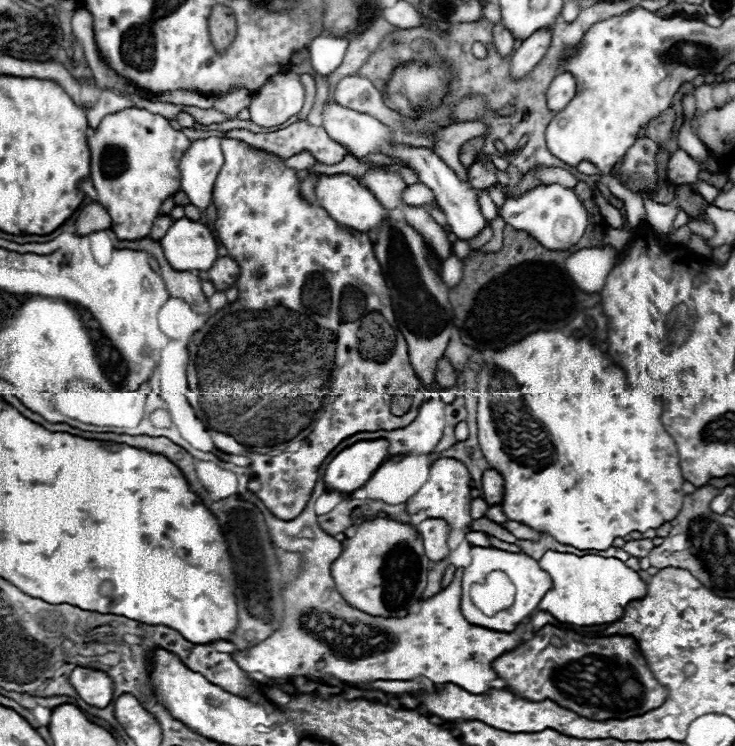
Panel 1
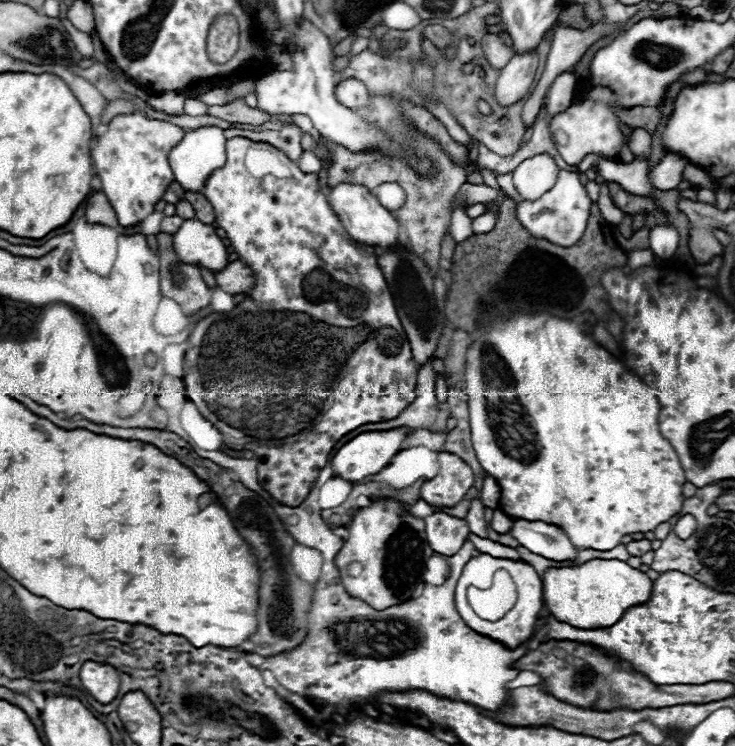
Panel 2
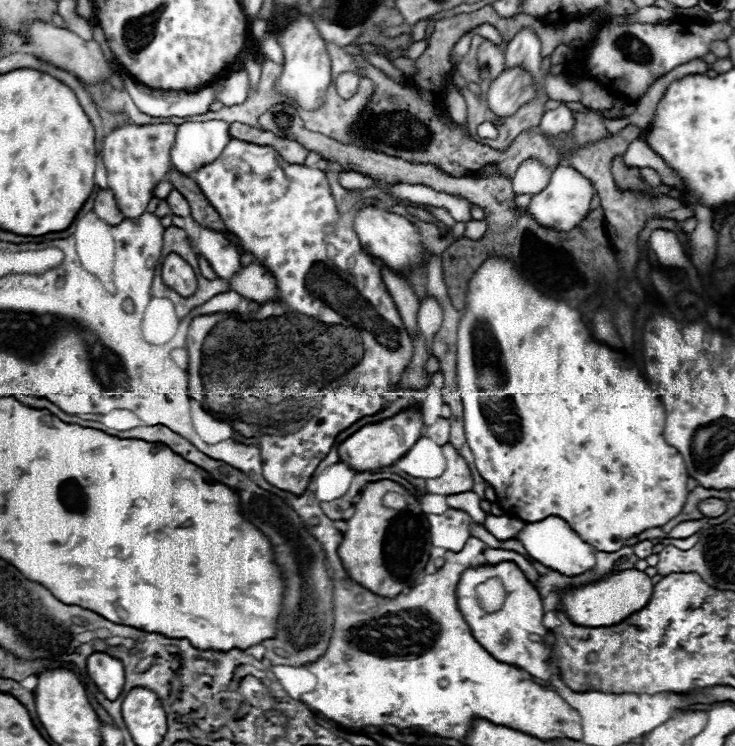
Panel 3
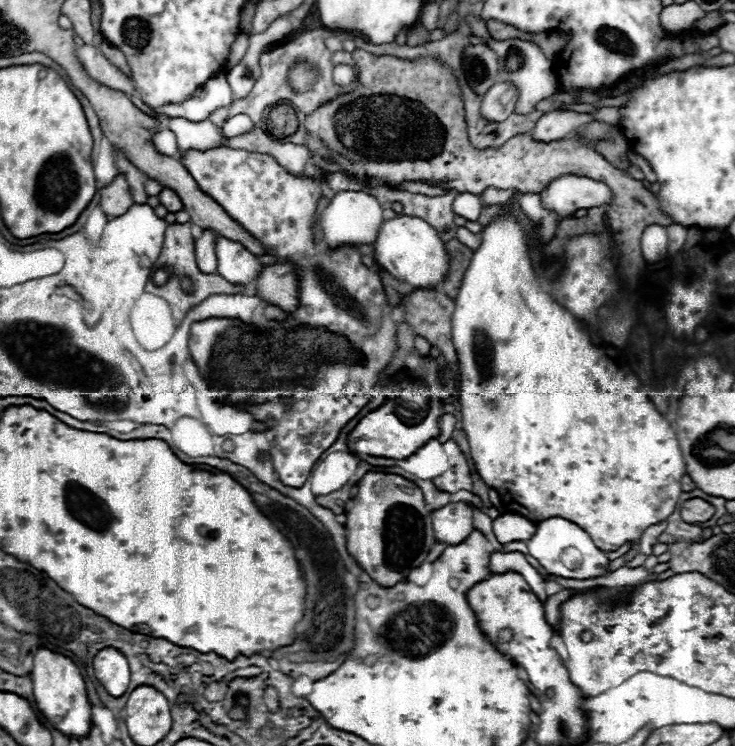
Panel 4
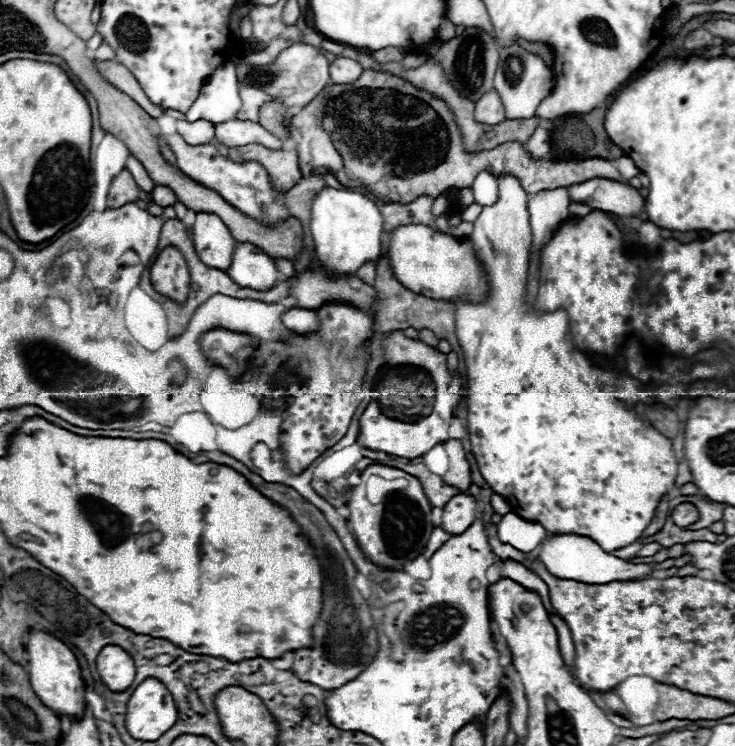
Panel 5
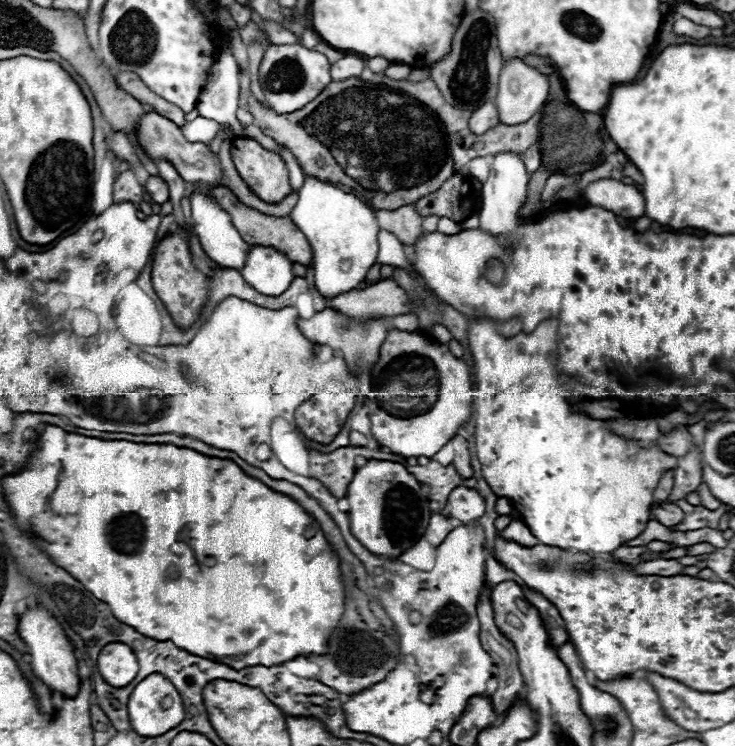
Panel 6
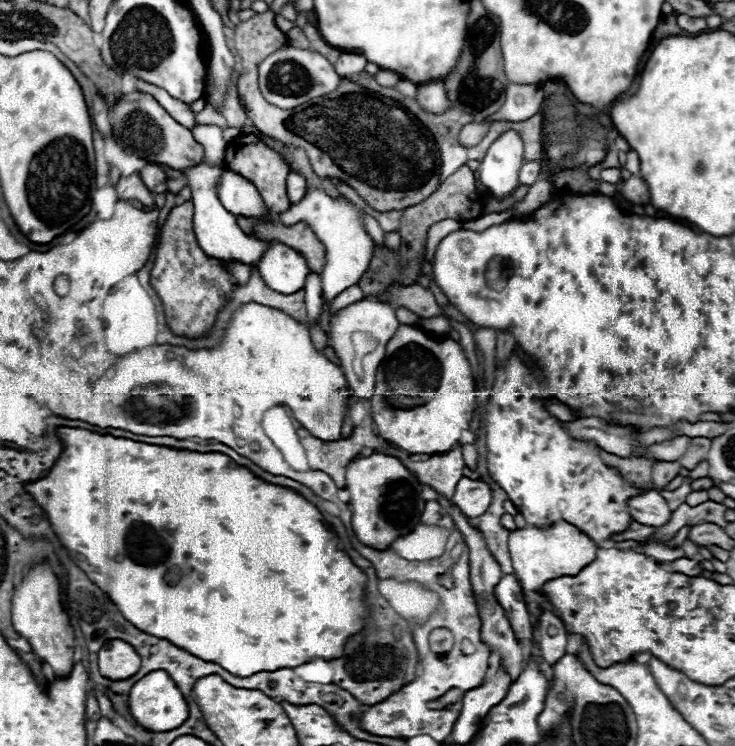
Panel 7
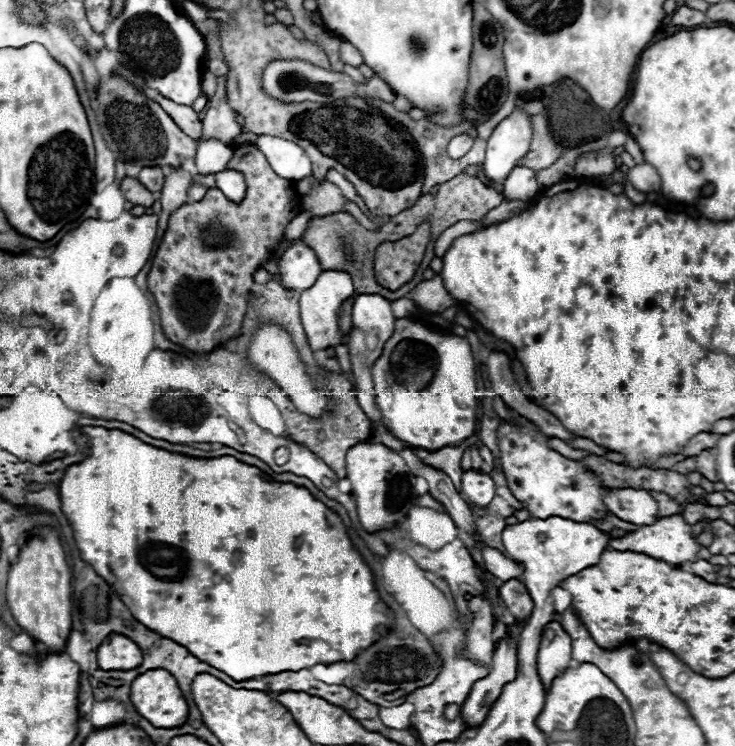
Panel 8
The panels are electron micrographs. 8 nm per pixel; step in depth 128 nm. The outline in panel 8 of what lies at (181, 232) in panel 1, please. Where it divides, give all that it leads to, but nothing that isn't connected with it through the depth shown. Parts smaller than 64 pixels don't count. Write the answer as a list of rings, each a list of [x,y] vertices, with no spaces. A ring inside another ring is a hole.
[[[294,242],[290,248],[286,248],[278,260],[278,278],[284,288],[290,290],[302,292],[310,288],[320,276],[320,272],[322,268],[314,250],[302,242]]]

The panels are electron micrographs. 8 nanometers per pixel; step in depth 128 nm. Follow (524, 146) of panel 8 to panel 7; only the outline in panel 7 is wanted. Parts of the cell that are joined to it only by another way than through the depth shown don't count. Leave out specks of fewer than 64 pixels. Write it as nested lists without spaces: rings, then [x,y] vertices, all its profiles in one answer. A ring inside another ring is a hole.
[[[512,130],[502,134],[498,142],[490,146],[484,160],[480,162],[478,176],[480,182],[498,200],[510,196],[518,186],[518,174],[524,162],[524,144]]]

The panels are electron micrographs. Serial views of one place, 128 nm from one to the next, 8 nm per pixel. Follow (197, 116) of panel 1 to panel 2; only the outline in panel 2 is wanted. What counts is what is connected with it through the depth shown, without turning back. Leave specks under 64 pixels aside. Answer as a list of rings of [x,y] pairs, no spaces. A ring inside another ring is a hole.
[[[234,102],[228,106],[208,106],[206,114],[222,118],[226,122],[242,122],[242,124],[262,124],[262,122],[270,120],[270,116],[262,114],[256,108],[246,106],[244,102]]]

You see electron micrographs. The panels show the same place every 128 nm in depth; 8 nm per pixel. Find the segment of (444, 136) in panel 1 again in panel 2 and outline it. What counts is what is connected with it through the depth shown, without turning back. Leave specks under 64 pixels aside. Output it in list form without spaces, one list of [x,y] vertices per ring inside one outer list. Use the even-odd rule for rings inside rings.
[[[346,78],[340,84],[336,84],[334,94],[336,94],[336,100],[350,110],[358,110],[358,108],[364,108],[370,104],[368,88],[362,82],[358,82],[356,78]],[[458,206],[454,212],[452,212],[452,222],[450,222],[450,236],[456,240],[456,242],[462,242],[466,238],[470,238],[474,232],[470,228],[470,218],[466,216],[464,208]]]

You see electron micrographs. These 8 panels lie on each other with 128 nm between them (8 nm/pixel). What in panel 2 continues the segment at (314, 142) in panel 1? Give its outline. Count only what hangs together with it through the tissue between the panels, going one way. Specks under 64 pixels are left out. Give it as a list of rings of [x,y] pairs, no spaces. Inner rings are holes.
[[[284,126],[282,130],[264,130],[264,132],[252,132],[252,130],[238,130],[238,128],[230,128],[224,130],[226,138],[234,138],[234,136],[242,136],[242,138],[250,138],[252,142],[268,142],[274,148],[282,150],[290,160],[298,160],[302,156],[302,146],[300,146],[300,128],[298,126]]]

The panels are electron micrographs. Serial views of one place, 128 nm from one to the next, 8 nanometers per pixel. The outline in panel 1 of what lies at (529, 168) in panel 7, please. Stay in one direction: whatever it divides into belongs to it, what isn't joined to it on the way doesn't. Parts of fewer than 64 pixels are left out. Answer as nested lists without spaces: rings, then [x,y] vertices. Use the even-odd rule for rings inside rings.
[[[570,72],[558,74],[548,88],[548,108],[560,112],[576,94],[576,78]]]

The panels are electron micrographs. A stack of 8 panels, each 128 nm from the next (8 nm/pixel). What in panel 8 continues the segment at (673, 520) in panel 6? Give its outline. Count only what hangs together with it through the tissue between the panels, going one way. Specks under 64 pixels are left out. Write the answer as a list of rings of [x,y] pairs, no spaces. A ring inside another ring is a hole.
[[[614,488],[606,496],[606,506],[620,520],[636,526],[648,526],[658,520],[658,502],[646,490]]]

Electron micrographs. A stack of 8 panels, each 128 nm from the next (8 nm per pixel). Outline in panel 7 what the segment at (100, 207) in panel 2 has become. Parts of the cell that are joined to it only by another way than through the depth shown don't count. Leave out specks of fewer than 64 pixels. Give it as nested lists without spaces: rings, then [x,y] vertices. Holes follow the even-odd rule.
[[[130,174],[130,176],[122,176],[116,184],[116,192],[120,200],[138,200],[144,206],[152,206],[152,192],[144,186],[144,182],[140,180],[138,174]]]

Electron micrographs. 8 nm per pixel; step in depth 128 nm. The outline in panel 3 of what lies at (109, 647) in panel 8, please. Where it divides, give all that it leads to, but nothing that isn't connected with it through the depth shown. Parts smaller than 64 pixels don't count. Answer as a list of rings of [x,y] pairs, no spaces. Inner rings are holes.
[[[92,654],[86,660],[86,672],[98,690],[108,698],[116,700],[124,688],[124,664],[108,654]]]

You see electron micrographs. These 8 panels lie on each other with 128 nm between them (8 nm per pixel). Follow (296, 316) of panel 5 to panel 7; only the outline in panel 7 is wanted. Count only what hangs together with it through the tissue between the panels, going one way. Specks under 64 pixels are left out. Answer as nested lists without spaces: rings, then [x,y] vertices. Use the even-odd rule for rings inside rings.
[[[360,300],[354,302],[330,316],[330,330],[328,330],[328,344],[332,346],[334,354],[342,362],[342,372],[346,374],[348,388],[358,396],[358,398],[370,398],[374,394],[374,376],[376,368],[380,366],[384,358],[384,348],[388,340],[394,336],[398,330],[398,320],[394,314],[394,308],[390,304],[378,302],[378,300]]]

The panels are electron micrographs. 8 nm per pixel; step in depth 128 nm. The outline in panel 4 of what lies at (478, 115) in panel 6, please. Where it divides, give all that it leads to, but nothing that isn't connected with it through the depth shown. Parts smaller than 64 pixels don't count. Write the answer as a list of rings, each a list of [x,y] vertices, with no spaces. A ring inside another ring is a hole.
[[[498,82],[490,86],[490,90],[482,98],[482,116],[492,122],[502,122],[510,114],[514,114],[518,102],[518,90],[512,82]]]

